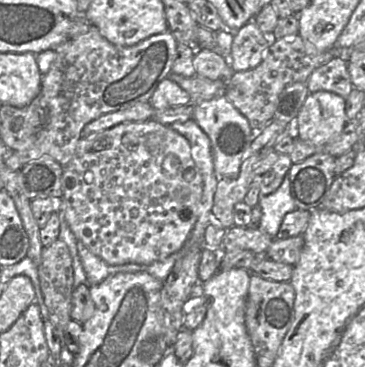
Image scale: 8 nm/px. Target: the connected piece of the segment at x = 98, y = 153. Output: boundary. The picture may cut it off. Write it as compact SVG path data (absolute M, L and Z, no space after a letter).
M151 118L145 121L122 122L95 135L86 138L81 137L73 158L63 168L62 195L57 203L57 212L60 210L64 213L65 219L77 240L81 241L91 253L108 265L150 265L156 261L164 260L183 247L198 219L202 194L202 176L192 158L191 147L187 138L168 125Z

